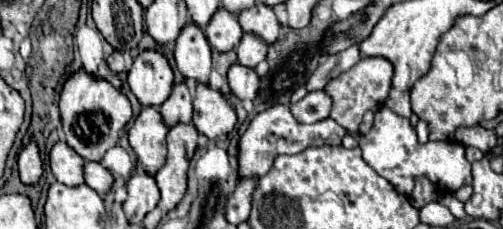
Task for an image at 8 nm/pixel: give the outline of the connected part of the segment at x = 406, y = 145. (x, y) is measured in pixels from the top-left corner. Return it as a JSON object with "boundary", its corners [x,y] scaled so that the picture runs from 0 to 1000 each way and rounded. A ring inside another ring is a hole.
{"boundary":[[[755,467],[744,511],[744,555],[732,590],[712,598],[724,703],[759,773],[767,773],[787,834],[799,852],[815,852],[823,825],[823,773],[847,764],[871,834],[907,834],[922,799],[938,790],[934,712],[922,686],[922,633],[887,624],[887,616],[851,616],[843,633],[831,624],[827,572],[811,520],[779,493],[767,467]]]}

